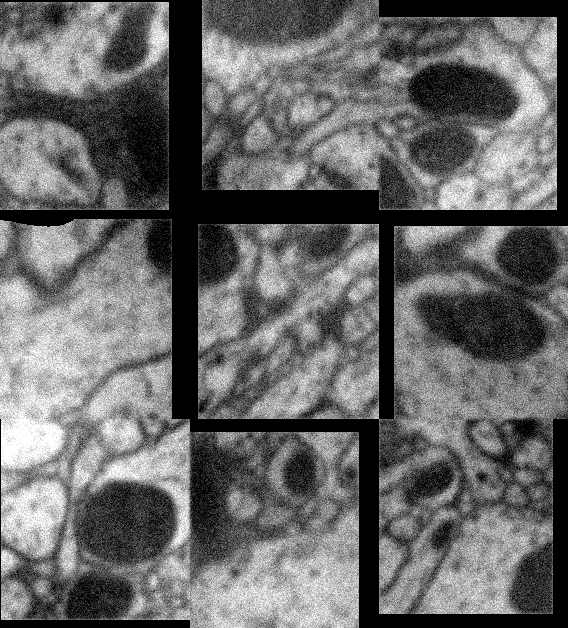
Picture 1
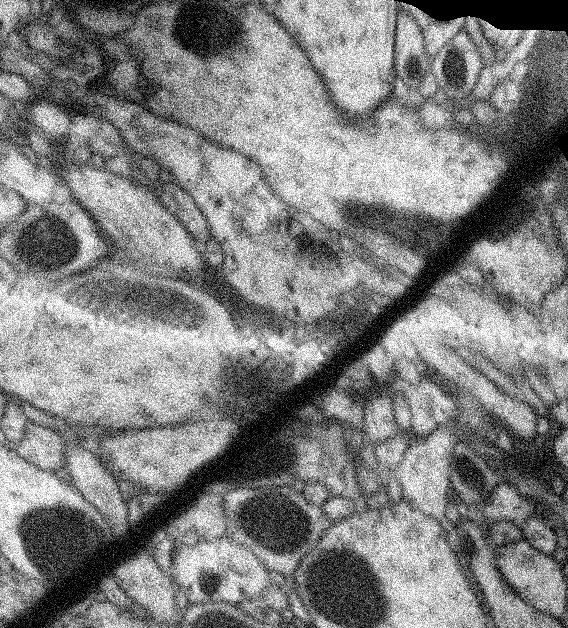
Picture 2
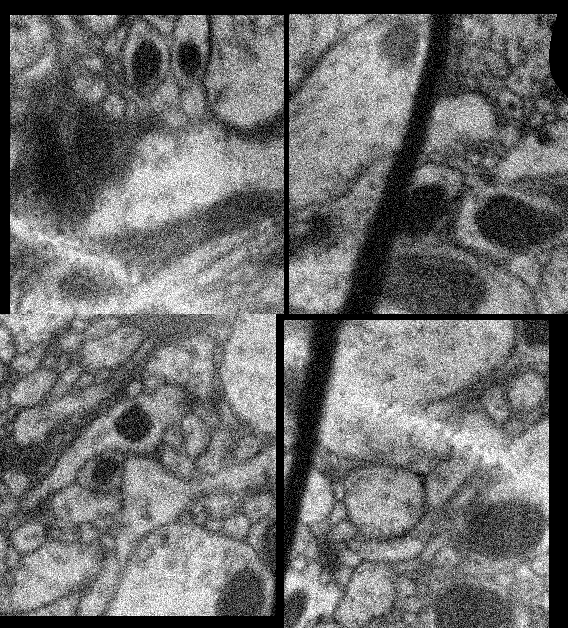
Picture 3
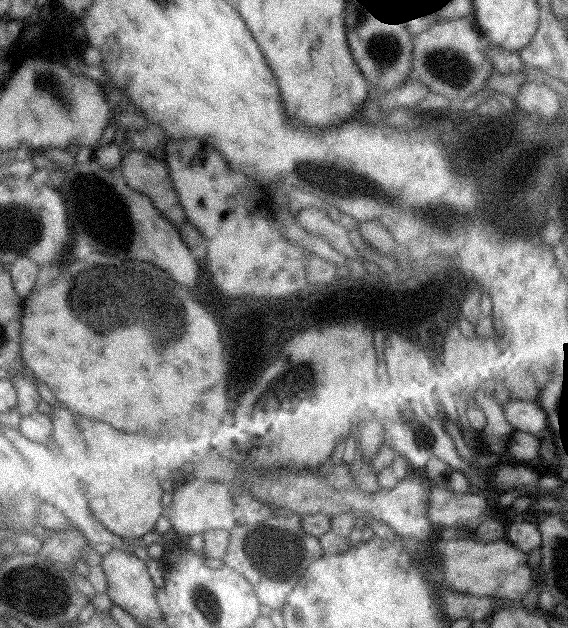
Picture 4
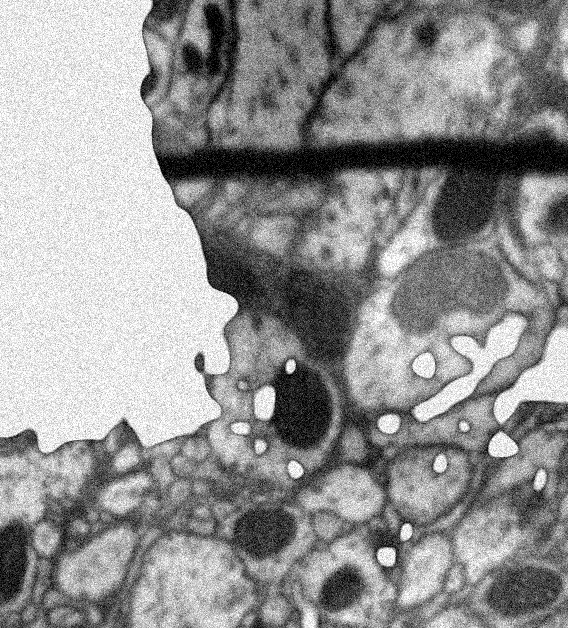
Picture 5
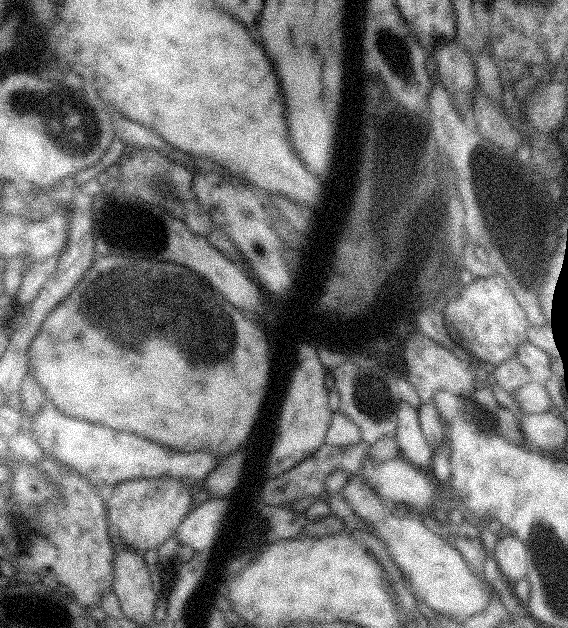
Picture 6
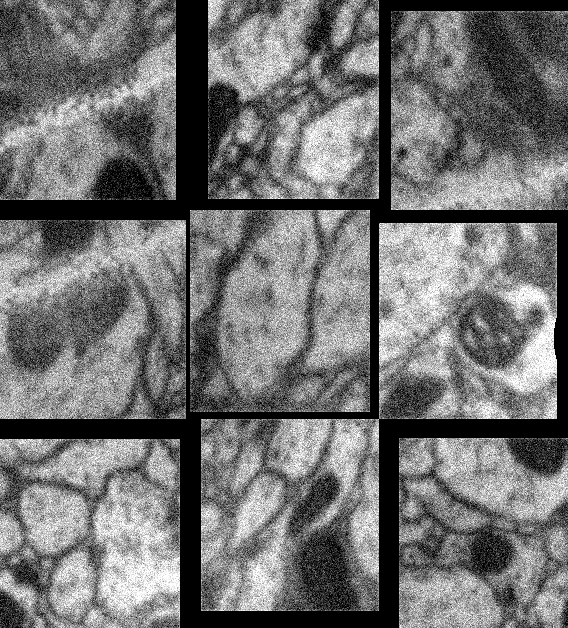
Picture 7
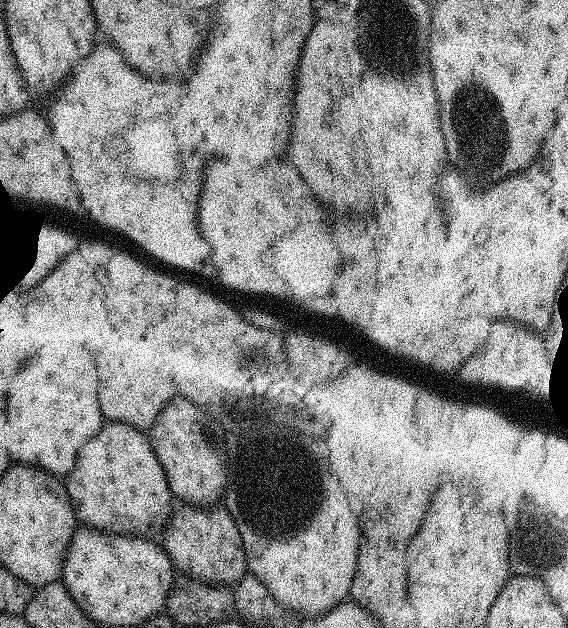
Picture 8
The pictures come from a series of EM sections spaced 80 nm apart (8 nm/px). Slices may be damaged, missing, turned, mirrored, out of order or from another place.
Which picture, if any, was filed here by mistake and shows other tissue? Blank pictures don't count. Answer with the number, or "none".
8

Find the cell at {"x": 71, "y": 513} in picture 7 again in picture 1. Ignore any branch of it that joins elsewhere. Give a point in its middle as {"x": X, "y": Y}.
{"x": 31, "y": 518}

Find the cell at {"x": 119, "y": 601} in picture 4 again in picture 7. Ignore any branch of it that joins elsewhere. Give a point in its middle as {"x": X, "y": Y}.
{"x": 72, "y": 588}

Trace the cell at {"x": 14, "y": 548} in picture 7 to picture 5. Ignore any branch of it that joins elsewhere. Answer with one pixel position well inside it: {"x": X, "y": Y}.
{"x": 343, "y": 489}

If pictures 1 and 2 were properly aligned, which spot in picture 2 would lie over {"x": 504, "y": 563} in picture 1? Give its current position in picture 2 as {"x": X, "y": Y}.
{"x": 408, "y": 577}

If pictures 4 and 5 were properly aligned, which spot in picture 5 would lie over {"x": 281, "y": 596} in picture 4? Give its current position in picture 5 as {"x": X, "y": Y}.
{"x": 252, "y": 575}

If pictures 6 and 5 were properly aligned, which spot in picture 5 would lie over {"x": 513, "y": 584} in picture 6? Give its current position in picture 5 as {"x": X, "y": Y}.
{"x": 51, "y": 566}

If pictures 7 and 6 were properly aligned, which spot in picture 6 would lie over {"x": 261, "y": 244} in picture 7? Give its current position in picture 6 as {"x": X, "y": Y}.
{"x": 319, "y": 29}

